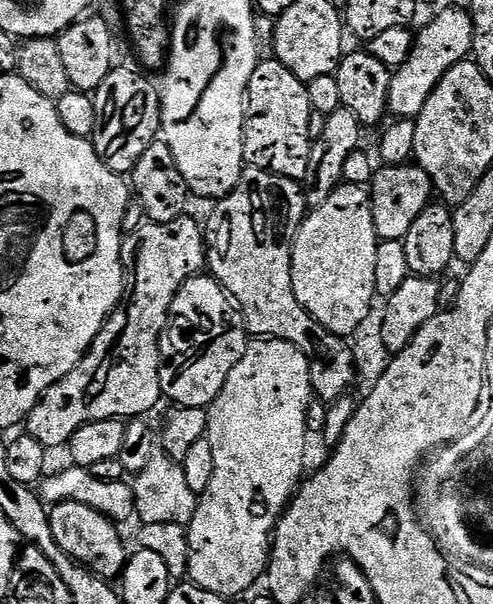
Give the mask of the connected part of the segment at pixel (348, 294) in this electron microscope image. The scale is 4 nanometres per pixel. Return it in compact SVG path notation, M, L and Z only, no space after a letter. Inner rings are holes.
M342 182L338 187L329 194L326 199L320 200L316 204L318 207L308 212L301 221L301 228L297 231L297 236L293 242L293 284L295 285L295 297L299 297L299 305L303 305L303 309L307 309L307 313L311 313L311 317L315 317L315 321L319 321L328 331L342 337L353 337L353 334L360 329L365 323L365 318L369 315L369 310L373 307L373 299L378 298L377 286L375 285L375 259L377 257L377 230L375 229L375 217L373 216L373 196L368 186L360 183Z

